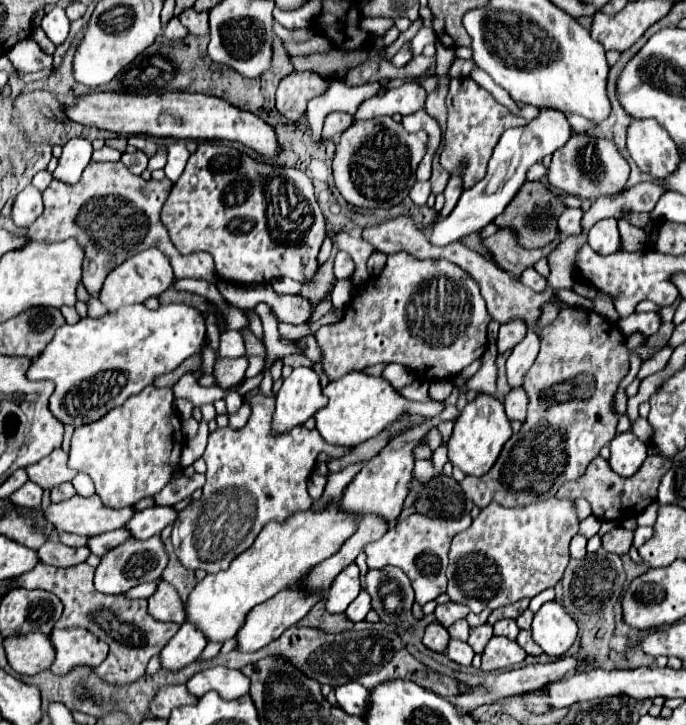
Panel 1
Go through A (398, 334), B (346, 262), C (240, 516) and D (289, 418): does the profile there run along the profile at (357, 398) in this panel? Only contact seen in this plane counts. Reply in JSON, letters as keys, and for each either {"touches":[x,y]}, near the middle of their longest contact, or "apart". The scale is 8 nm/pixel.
{"A":{"touches":[346,374]},"B":"apart","C":{"touches":[329,442]},"D":{"touches":[325,404]}}

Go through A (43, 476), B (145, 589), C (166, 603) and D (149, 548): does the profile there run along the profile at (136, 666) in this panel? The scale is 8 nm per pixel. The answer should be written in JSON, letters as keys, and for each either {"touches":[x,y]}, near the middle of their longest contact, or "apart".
{"A":"apart","B":{"touches":[132,599]},"C":{"touches":[158,619]},"D":{"touches":[99,590]}}

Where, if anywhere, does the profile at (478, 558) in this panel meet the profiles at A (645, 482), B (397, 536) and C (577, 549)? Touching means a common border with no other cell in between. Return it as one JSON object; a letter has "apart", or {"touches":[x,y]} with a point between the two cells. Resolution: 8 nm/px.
{"A":{"touches":[564,498]},"B":{"touches":[448,554]},"C":{"touches":[569,544]}}

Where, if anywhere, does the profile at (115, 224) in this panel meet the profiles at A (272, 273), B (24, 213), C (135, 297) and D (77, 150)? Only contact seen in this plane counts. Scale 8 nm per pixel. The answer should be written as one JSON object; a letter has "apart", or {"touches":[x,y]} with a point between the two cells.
{"A":{"touches":[174,244]},"B":{"touches":[40,213]},"C":{"touches":[133,256]},"D":{"touches":[78,179]}}

